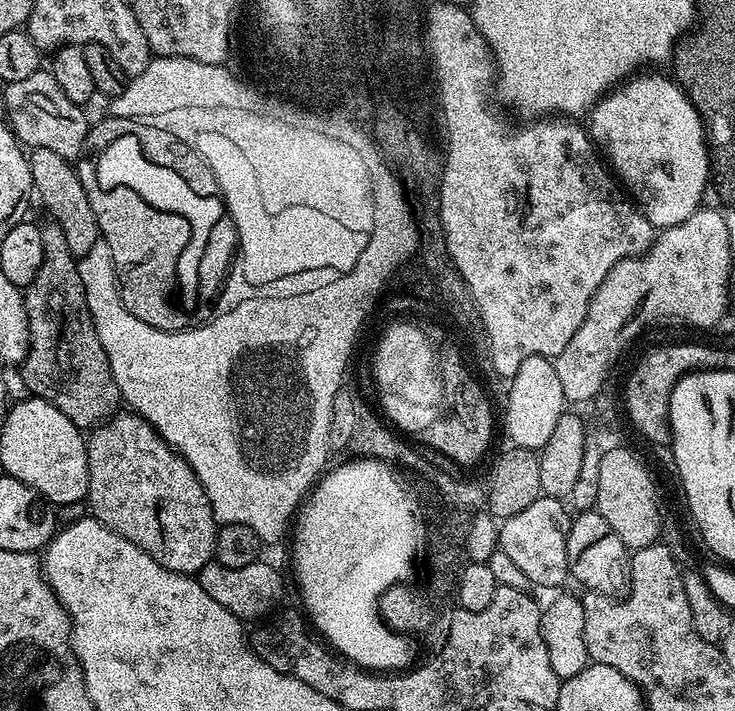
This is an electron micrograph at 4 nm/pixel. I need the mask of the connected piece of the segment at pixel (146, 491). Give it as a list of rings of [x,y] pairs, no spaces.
[[[131,410],[117,411],[103,424],[91,429],[86,443],[86,504],[96,521],[114,530],[114,534],[134,542],[134,546],[150,554],[150,558],[154,558],[158,566],[171,572],[199,574],[207,564],[213,563],[218,521],[202,490],[202,482],[198,482],[194,470],[180,457],[180,453],[175,452],[142,417]]]

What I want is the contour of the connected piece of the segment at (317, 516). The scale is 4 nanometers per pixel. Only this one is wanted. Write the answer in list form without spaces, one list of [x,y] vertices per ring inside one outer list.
[[[356,458],[352,461],[353,464],[344,464],[332,473],[329,471],[313,487],[299,509],[295,525],[296,545],[292,548],[296,555],[296,576],[300,579],[304,604],[313,622],[320,627],[319,635],[337,653],[345,652],[340,654],[368,670],[404,670],[409,667],[408,652],[404,652],[400,640],[392,640],[392,636],[376,624],[376,616],[372,616],[372,596],[376,596],[384,584],[392,584],[396,576],[408,572],[408,560],[412,560],[412,548],[416,548],[416,532],[412,532],[413,512],[409,499],[393,483],[392,476],[378,467],[379,460]]]

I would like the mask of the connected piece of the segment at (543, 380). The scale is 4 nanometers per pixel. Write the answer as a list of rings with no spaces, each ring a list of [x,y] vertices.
[[[531,356],[518,366],[516,373],[510,377],[512,389],[508,392],[508,436],[513,445],[517,448],[531,448],[539,450],[550,439],[550,434],[554,430],[560,415],[566,411],[566,401],[562,394],[562,385],[558,382],[556,365],[547,356]]]

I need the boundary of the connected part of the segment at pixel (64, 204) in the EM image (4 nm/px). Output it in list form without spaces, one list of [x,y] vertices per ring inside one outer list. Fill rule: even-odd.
[[[33,148],[28,156],[28,165],[32,175],[32,187],[38,193],[38,196],[40,192],[40,200],[44,203],[45,210],[52,215],[49,217],[55,224],[62,226],[62,234],[66,236],[66,246],[70,246],[73,256],[77,258],[84,256],[86,250],[90,250],[90,246],[94,246],[94,242],[101,239],[101,234],[100,227],[94,222],[94,210],[90,206],[90,198],[82,186],[80,173],[74,167],[73,161],[62,158],[62,154],[54,154],[54,150]]]

